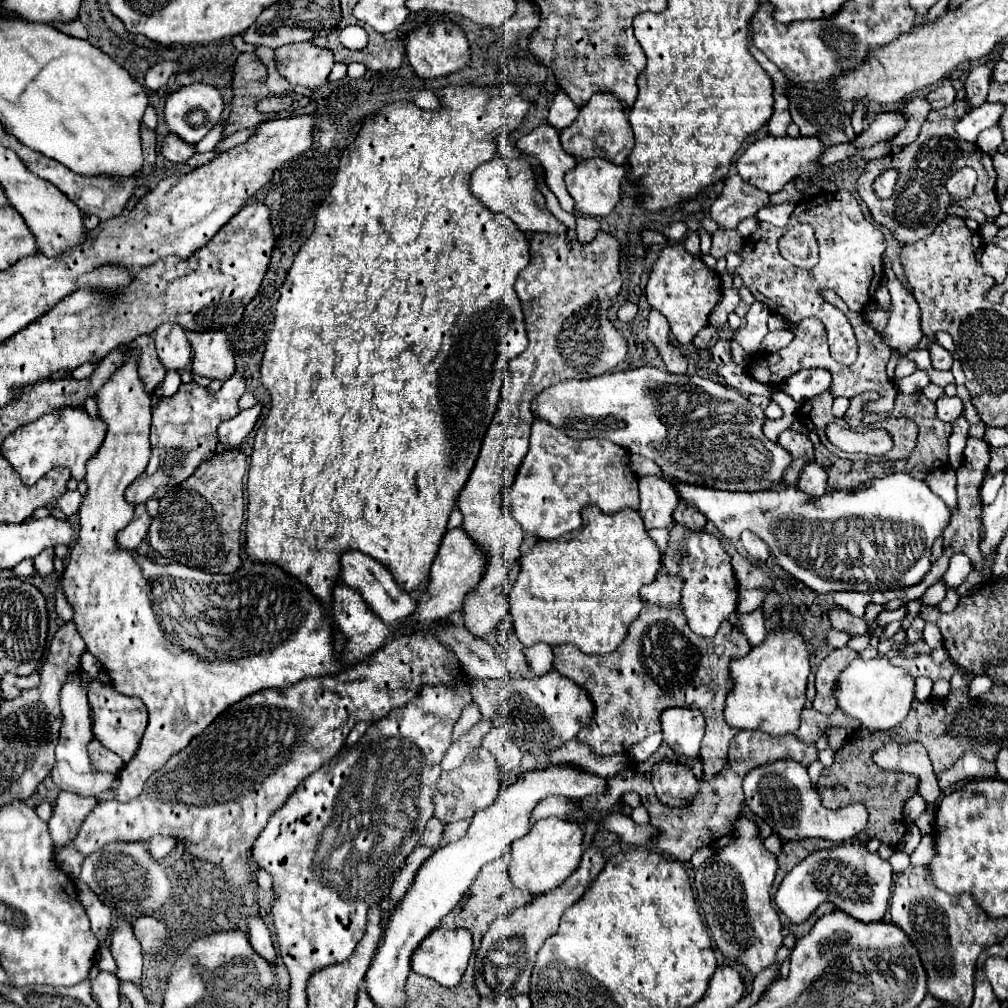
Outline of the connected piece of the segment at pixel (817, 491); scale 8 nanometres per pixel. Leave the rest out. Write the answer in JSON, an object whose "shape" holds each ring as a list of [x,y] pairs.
{"shape":[[[816,462],[808,464],[808,468],[804,468],[800,480],[798,480],[798,490],[806,492],[808,496],[822,496],[828,490],[828,474],[824,472],[822,466],[818,466]]]}

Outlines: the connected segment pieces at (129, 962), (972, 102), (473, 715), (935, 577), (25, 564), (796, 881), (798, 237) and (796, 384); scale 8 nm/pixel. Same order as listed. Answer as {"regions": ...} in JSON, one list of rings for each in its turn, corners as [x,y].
{"regions":[[[[118,920],[112,930],[110,950],[116,960],[116,976],[120,982],[142,984],[142,948],[136,936],[132,936],[132,926],[126,920]]],[[[980,64],[974,70],[970,70],[970,74],[964,82],[964,90],[966,90],[964,100],[968,102],[970,108],[978,108],[986,102],[986,94],[988,94],[988,86],[990,86],[990,72],[992,72],[992,68],[988,64]]],[[[472,702],[472,704],[468,704],[466,706],[466,710],[462,712],[462,716],[458,718],[458,722],[456,722],[456,726],[454,726],[454,732],[452,732],[452,742],[456,742],[460,736],[464,736],[478,720],[482,718],[482,714],[480,714],[480,710],[478,710],[478,706]]],[[[968,438],[966,442],[966,448],[964,448],[964,462],[962,466],[956,470],[956,478],[958,478],[958,484],[956,484],[956,490],[958,490],[958,508],[952,510],[952,520],[944,532],[944,538],[946,538],[946,548],[942,552],[942,556],[932,564],[932,572],[928,572],[928,576],[916,584],[916,588],[900,588],[896,592],[876,592],[872,594],[872,602],[874,604],[886,604],[890,600],[904,600],[904,602],[910,602],[910,600],[918,600],[932,584],[936,584],[944,572],[948,570],[948,564],[950,564],[950,558],[958,552],[964,552],[966,556],[970,556],[970,560],[974,560],[974,570],[978,570],[982,576],[990,578],[992,576],[992,566],[994,566],[994,560],[996,560],[996,552],[992,552],[990,556],[984,556],[980,552],[980,542],[978,542],[978,530],[982,526],[982,502],[980,502],[980,486],[982,486],[982,480],[986,476],[986,466],[990,462],[990,446],[984,442],[984,440],[976,440],[976,438]]],[[[28,558],[28,560],[22,560],[20,564],[16,564],[16,568],[12,568],[12,572],[16,574],[16,576],[34,576],[36,574],[36,570],[34,570],[34,562]]],[[[840,844],[830,850],[812,852],[782,880],[774,900],[778,908],[792,920],[804,922],[824,900],[830,900],[838,910],[860,922],[880,922],[888,910],[892,896],[894,872],[890,862],[882,860],[878,852],[868,852],[866,844]]],[[[796,224],[780,238],[780,254],[798,268],[812,268],[818,260],[818,244],[810,224]]],[[[810,368],[810,370],[800,370],[788,380],[780,382],[780,390],[784,390],[790,398],[794,398],[800,404],[804,400],[810,400],[826,392],[830,382],[832,382],[830,372],[824,372],[822,368]]]]}

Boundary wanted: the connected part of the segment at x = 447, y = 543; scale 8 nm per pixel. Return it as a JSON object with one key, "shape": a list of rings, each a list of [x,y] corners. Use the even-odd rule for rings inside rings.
{"shape":[[[462,528],[448,530],[444,534],[442,544],[438,548],[438,554],[432,562],[426,590],[420,594],[418,606],[416,606],[410,620],[412,622],[418,620],[422,624],[430,624],[430,622],[436,622],[436,620],[446,620],[452,612],[458,612],[462,608],[464,596],[472,588],[476,588],[482,574],[484,574],[484,552],[478,550],[478,546],[468,538],[468,534],[462,532]]]}

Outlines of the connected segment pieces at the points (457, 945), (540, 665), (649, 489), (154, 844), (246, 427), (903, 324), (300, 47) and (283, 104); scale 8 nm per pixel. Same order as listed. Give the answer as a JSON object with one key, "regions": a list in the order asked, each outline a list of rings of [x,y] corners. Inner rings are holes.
{"regions":[[[[432,930],[430,936],[426,936],[420,946],[412,954],[412,972],[420,976],[428,976],[436,980],[438,984],[446,988],[454,988],[460,980],[462,974],[466,972],[468,960],[472,954],[472,934],[468,930]]],[[[534,644],[532,648],[524,648],[524,656],[528,658],[530,672],[536,674],[546,674],[552,670],[552,648],[548,644]]],[[[642,476],[638,478],[638,486],[640,486],[638,512],[644,520],[646,530],[670,528],[672,512],[678,504],[678,496],[672,482],[658,476]]],[[[156,836],[156,838],[152,838],[150,842],[146,842],[146,848],[148,848],[148,852],[152,852],[152,858],[160,860],[160,858],[164,858],[176,844],[178,844],[178,838],[172,838],[172,836]]],[[[258,402],[256,406],[252,406],[248,410],[242,410],[238,416],[234,416],[230,420],[224,420],[218,426],[220,442],[230,444],[230,446],[240,446],[244,442],[244,438],[252,432],[252,428],[254,428],[254,424],[260,416],[260,410],[262,410],[262,404]]],[[[890,268],[884,270],[884,286],[890,290],[892,296],[892,312],[884,330],[884,340],[892,350],[908,354],[918,346],[924,336],[920,328],[918,302]]],[[[298,42],[276,50],[276,64],[290,84],[318,88],[334,66],[334,54],[326,48],[316,48],[312,42]]],[[[268,96],[264,100],[260,100],[260,104],[256,106],[258,112],[264,114],[272,114],[272,112],[280,112],[292,106],[292,98],[290,96]]]]}

